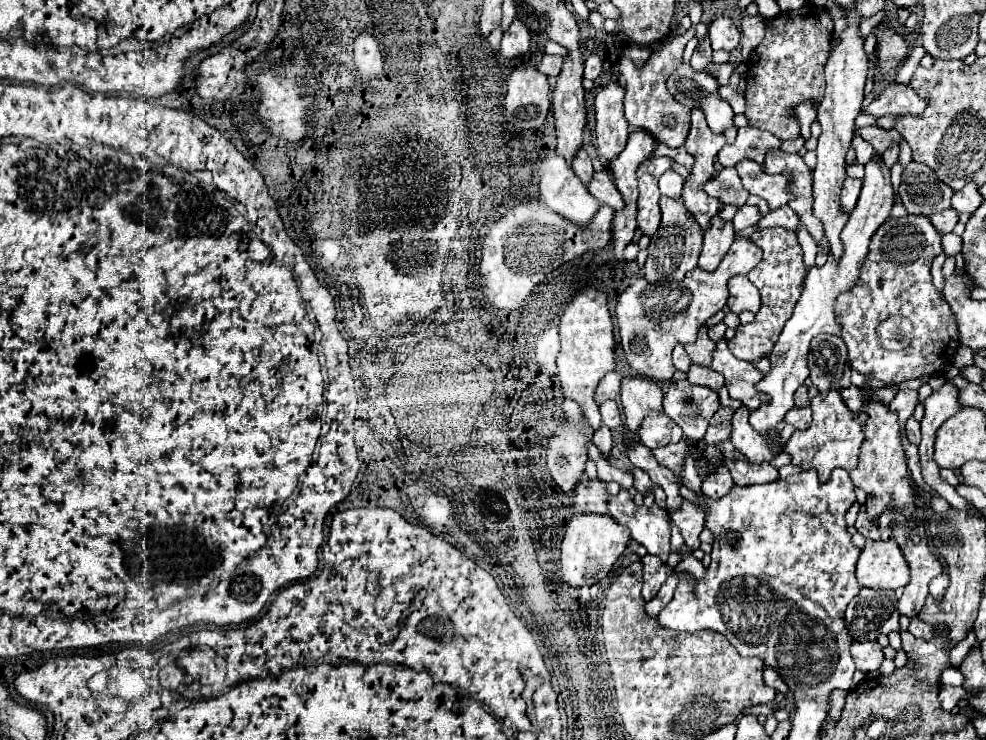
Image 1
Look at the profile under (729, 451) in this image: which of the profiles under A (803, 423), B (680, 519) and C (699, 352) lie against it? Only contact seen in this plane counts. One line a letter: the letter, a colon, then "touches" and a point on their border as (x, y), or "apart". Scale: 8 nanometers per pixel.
A: apart
B: apart
C: apart

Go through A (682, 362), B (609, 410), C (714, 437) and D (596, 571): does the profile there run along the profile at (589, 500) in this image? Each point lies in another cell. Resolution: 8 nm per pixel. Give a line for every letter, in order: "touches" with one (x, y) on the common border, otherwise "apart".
A: apart
B: apart
C: apart
D: touches (588, 514)

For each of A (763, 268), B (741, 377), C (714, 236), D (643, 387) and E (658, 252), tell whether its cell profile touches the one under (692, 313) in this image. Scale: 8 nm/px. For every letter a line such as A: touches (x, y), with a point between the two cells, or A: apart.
A: touches (761, 255)
B: apart
C: touches (720, 262)
D: touches (646, 377)
E: touches (668, 280)

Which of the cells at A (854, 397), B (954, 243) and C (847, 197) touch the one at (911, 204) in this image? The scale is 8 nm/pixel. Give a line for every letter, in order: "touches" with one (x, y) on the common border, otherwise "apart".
A: apart
B: apart
C: apart

